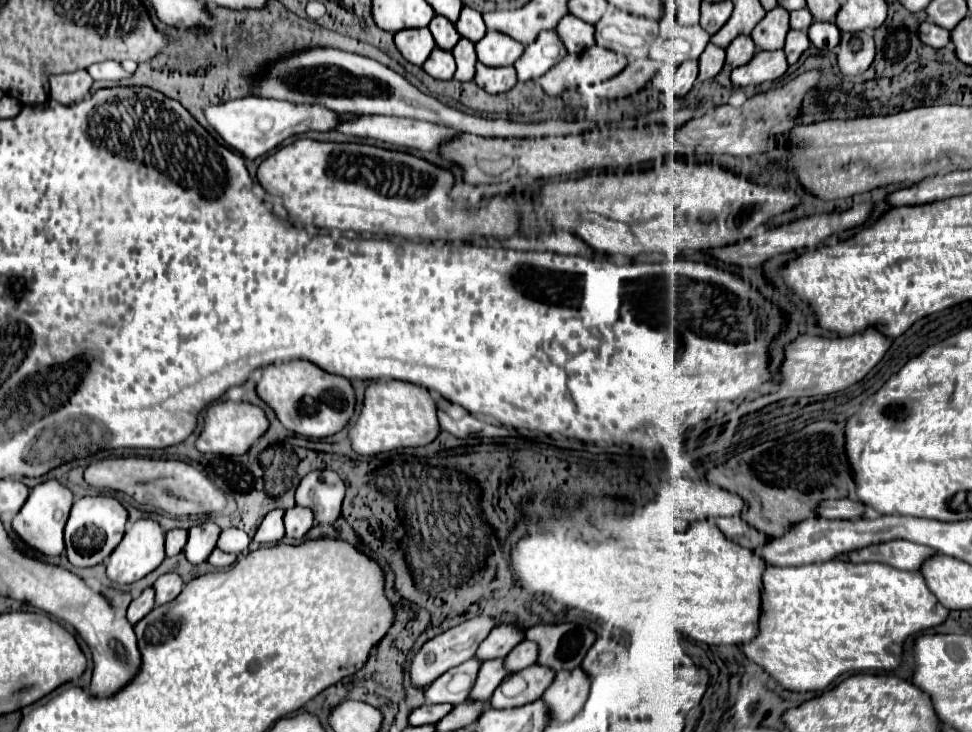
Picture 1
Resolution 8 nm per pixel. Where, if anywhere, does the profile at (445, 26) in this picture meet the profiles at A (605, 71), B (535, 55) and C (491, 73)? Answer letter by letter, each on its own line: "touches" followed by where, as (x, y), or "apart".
A: apart
B: apart
C: apart

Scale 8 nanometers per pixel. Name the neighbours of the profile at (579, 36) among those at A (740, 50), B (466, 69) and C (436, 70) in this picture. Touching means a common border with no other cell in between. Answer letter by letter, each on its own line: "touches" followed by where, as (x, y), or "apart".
A: apart
B: apart
C: apart

